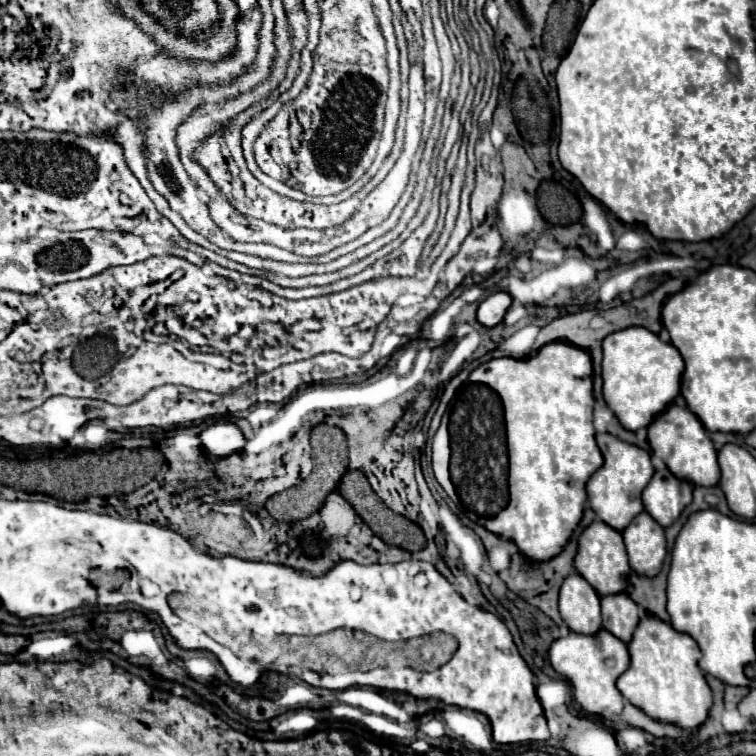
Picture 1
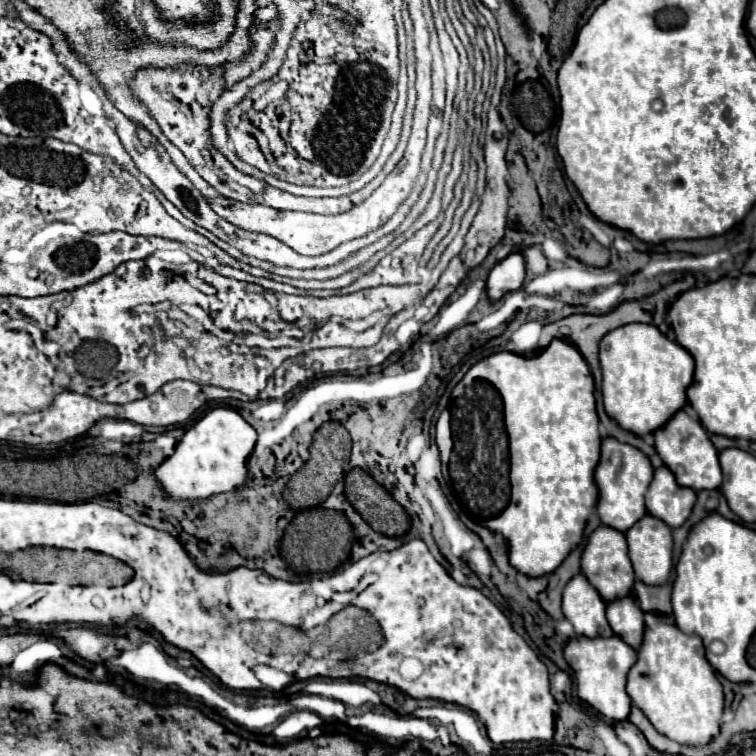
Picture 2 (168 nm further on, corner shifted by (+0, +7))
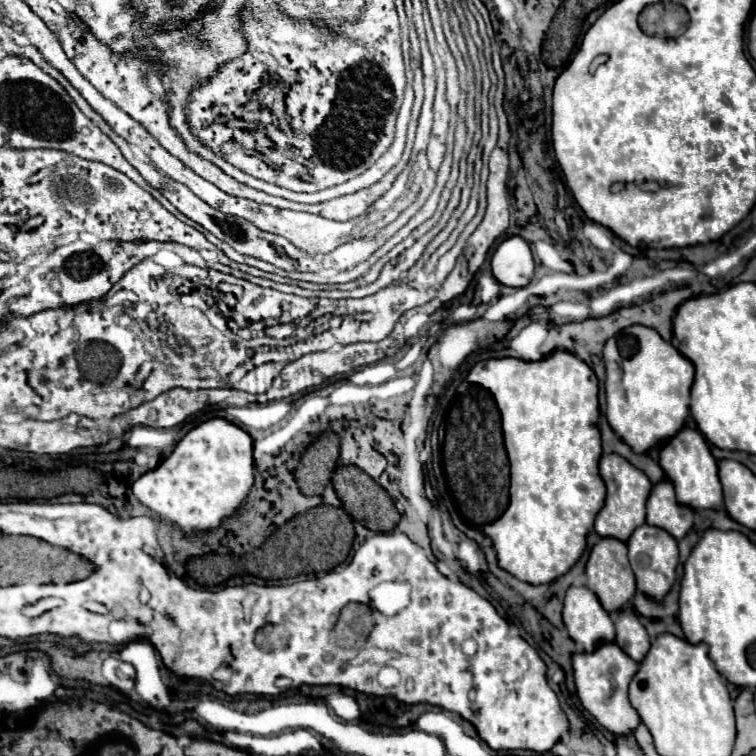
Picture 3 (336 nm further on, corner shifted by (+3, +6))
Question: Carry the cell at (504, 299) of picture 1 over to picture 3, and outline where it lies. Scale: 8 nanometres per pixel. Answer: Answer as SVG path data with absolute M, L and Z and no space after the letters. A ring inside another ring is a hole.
M521 236L507 238L495 250L491 258L491 270L493 270L493 276L505 286L513 286L513 288L527 286L535 270L529 242Z

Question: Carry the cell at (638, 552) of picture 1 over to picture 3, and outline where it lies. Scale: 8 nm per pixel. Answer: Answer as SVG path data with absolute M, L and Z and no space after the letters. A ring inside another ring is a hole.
M643 524L633 532L627 546L629 546L629 562L637 578L637 590L643 592L645 596L651 596L653 600L663 600L663 596L667 596L667 592L671 590L677 578L677 572L675 572L679 562L677 540L661 528Z

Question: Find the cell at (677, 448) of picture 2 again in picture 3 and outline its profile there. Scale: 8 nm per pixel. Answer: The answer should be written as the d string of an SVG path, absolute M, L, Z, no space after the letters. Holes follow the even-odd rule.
M683 428L679 434L675 434L661 450L659 464L671 480L679 504L687 504L693 510L721 510L723 508L723 492L721 482L717 476L717 460L713 458L705 438L701 432L693 428Z

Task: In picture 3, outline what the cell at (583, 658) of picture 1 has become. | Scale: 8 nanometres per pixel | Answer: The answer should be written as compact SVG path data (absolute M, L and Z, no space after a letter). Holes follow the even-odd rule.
M615 642L603 644L591 654L575 654L573 656L573 670L575 670L575 686L577 696L585 710L589 710L599 724L603 724L609 732L617 736L625 736L635 732L635 728L641 724L639 714L629 702L627 686L635 672L639 670L639 664L631 660Z

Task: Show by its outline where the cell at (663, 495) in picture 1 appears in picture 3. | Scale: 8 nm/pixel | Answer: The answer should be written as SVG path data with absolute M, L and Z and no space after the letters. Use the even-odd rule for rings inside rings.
M669 480L653 486L653 492L647 500L647 524L663 528L675 540L681 540L693 528L693 510L675 500Z

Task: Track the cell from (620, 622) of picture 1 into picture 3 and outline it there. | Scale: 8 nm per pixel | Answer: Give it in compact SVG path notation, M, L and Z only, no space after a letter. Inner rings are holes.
M631 610L619 612L615 628L617 628L615 644L619 644L619 648L623 648L623 652L627 652L627 656L631 656L635 662L641 662L649 652L651 640L647 630L639 622L639 616Z

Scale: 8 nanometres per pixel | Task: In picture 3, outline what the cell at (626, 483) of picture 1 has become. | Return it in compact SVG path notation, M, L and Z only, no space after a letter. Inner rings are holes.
M603 454L599 470L607 486L607 498L605 498L605 506L595 518L595 532L601 538L617 538L621 542L627 542L631 532L645 522L645 502L649 498L653 484L641 470L631 466L619 454Z

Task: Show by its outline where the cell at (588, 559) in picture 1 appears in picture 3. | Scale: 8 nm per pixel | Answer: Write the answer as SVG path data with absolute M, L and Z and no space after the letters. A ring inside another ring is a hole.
M601 538L591 550L585 576L587 576L587 588L591 588L591 592L595 592L595 596L599 598L599 602L603 604L603 608L607 612L623 610L635 596L637 588L635 588L633 570L631 570L629 560L627 560L627 544L621 540Z

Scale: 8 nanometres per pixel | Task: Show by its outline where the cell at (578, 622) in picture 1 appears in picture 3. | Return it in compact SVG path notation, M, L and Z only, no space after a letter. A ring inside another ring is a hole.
M571 586L567 590L563 622L573 642L585 652L595 652L599 646L615 640L615 626L609 614L585 586Z

